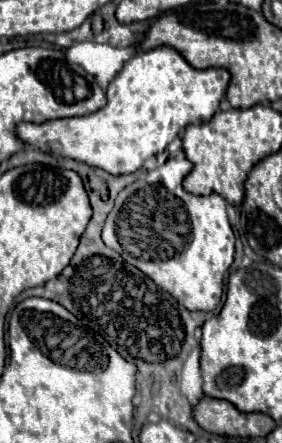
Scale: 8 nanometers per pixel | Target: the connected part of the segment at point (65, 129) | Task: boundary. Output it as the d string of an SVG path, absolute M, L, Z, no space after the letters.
M160 46L134 54L120 76L106 88L108 104L94 114L60 118L44 124L22 122L16 136L46 154L78 160L112 176L140 170L146 158L162 152L188 124L208 122L228 88L230 74L224 68L192 68L174 48Z

